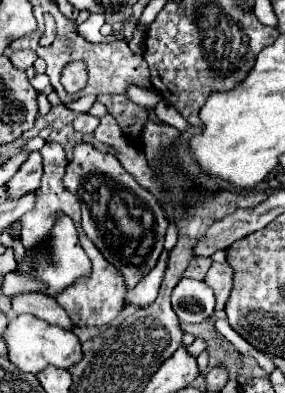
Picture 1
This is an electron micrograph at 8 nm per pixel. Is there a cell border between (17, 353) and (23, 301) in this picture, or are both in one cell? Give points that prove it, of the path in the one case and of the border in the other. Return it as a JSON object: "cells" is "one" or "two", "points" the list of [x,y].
{"cells":"two","points":[[18,315],[23,313],[32,314],[32,316],[37,316],[40,320],[45,320],[48,324],[58,325],[66,330],[73,330]]}

